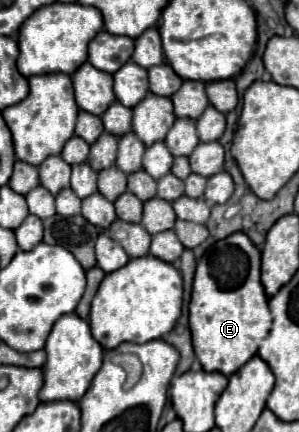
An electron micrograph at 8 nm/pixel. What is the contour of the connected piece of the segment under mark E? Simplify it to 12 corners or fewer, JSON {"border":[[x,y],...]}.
{"border":[[212,245],[190,301],[194,353],[226,377],[270,325],[260,251]]}

